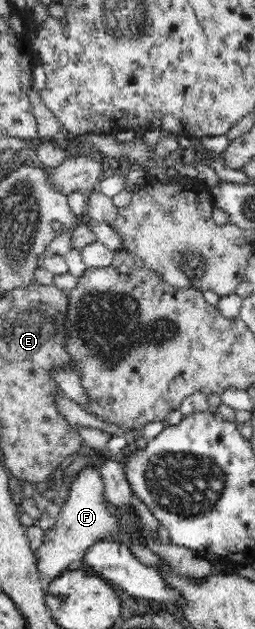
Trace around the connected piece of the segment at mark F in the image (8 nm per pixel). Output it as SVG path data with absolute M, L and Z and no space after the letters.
M98 465L84 466L71 479L68 499L61 507L53 527L46 531L43 542L34 551L40 578L48 577L54 580L65 570L78 566L88 547L99 542L105 534L112 534L113 530L117 529L116 520L108 511L104 491L104 482Z

